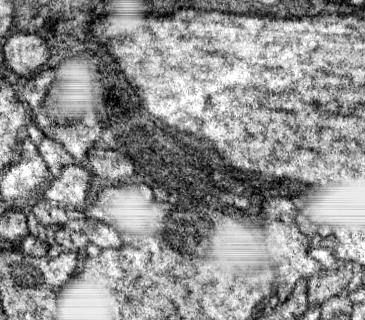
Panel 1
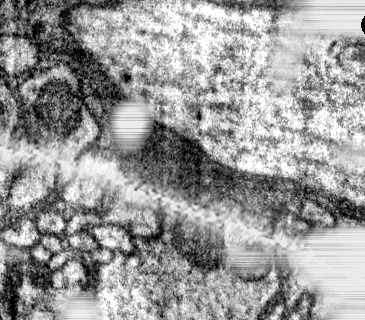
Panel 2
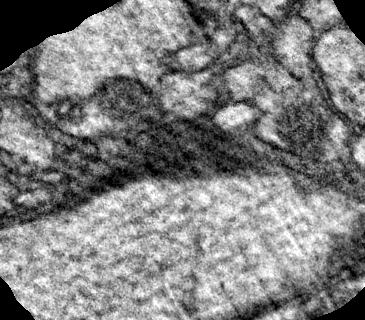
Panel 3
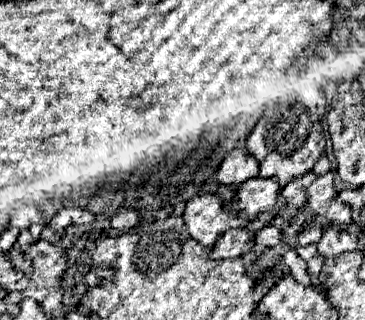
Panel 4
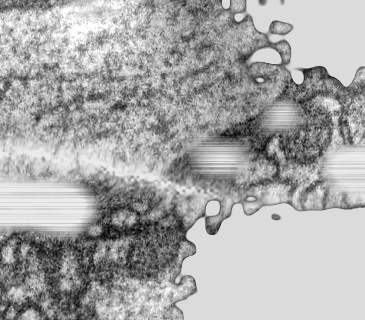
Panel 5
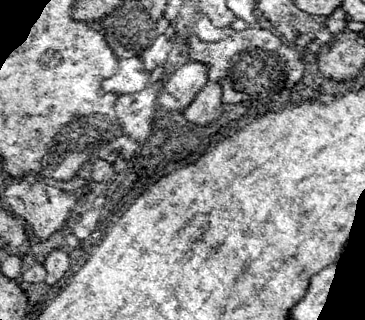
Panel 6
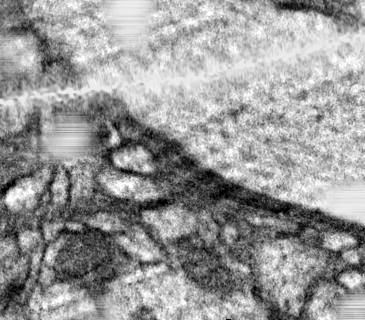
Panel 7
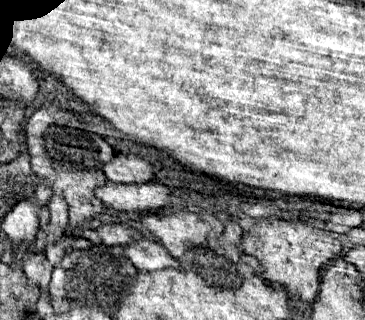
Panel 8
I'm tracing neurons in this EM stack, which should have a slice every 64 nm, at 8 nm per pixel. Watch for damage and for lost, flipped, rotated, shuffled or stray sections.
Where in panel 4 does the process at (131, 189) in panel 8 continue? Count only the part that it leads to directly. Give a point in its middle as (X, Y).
(257, 195)

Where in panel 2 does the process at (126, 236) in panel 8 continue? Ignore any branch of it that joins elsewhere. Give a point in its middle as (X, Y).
(84, 242)

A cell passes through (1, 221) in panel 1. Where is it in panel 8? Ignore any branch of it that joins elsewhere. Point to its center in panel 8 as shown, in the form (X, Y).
(38, 271)

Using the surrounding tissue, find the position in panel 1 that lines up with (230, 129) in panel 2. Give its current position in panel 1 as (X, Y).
(237, 131)

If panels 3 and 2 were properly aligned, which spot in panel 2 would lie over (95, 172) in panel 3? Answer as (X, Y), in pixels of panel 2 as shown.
(253, 199)

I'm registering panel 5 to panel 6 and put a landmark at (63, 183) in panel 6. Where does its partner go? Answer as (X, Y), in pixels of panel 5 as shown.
(93, 251)

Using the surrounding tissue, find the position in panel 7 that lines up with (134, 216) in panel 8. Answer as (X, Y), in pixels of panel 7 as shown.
(134, 207)

